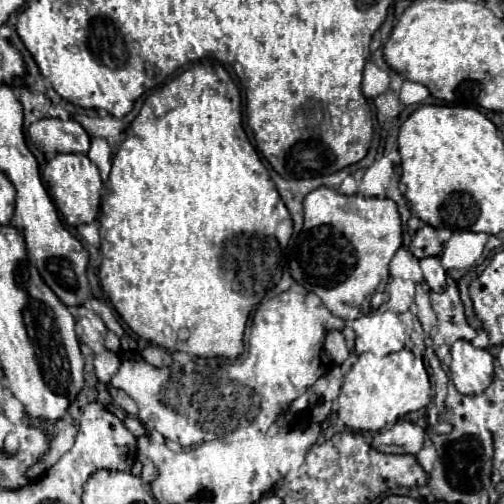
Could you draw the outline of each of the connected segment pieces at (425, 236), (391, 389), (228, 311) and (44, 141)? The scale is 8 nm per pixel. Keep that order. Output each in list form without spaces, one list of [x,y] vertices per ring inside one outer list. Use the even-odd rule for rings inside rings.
[[[429,225],[417,229],[417,233],[413,235],[413,243],[411,243],[411,253],[421,259],[421,257],[427,257],[427,255],[439,255],[441,253],[441,245],[437,245],[435,241],[435,235],[437,231]]]
[[[403,349],[385,357],[361,353],[357,363],[345,373],[337,417],[353,431],[381,431],[407,413],[427,407],[429,401],[429,374],[423,360],[413,355],[413,351]]]
[[[201,63],[201,65],[193,67],[193,69],[187,69],[185,73],[181,73],[179,77],[172,78],[166,84],[158,87],[158,89],[148,95],[143,103],[143,107],[141,107],[141,111],[139,111],[139,115],[137,115],[137,119],[131,123],[131,127],[127,129],[127,133],[125,133],[125,135],[127,135],[127,137],[123,139],[123,143],[119,145],[119,149],[117,149],[117,153],[115,153],[115,157],[113,157],[113,169],[111,169],[111,175],[109,175],[108,180],[104,183],[103,193],[101,194],[99,235],[101,235],[101,253],[103,253],[103,263],[101,263],[101,269],[99,269],[99,281],[101,281],[103,291],[109,295],[111,303],[113,303],[115,311],[121,315],[121,319],[123,319],[123,321],[133,329],[133,333],[135,333],[137,337],[145,339],[147,343],[159,345],[159,347],[163,347],[163,349],[167,349],[167,351],[171,351],[171,353],[175,353],[175,351],[183,351],[183,353],[189,353],[189,355],[193,355],[193,357],[203,357],[203,359],[213,359],[213,357],[227,357],[227,359],[235,359],[235,357],[239,357],[243,352],[243,335],[251,309],[253,309],[257,303],[261,303],[261,301],[263,301],[263,297],[265,297],[265,295],[267,295],[267,293],[269,293],[269,291],[279,283],[279,279],[281,279],[281,277],[275,277],[275,275],[279,275],[279,271],[271,271],[271,267],[279,267],[281,253],[283,253],[283,249],[287,247],[287,243],[289,243],[289,239],[291,239],[293,221],[291,221],[291,215],[289,215],[289,211],[285,209],[285,205],[283,205],[283,201],[281,201],[281,197],[279,197],[279,193],[277,193],[277,189],[275,189],[275,183],[271,181],[271,177],[269,177],[269,173],[267,173],[265,165],[261,163],[259,153],[255,151],[255,147],[249,143],[249,139],[247,139],[247,135],[245,135],[245,131],[242,127],[241,97],[239,97],[239,93],[231,93],[231,77],[227,75],[227,71],[225,71],[219,63]],[[181,329],[183,329],[183,331],[187,331],[187,333],[183,333],[183,339],[179,339],[181,335],[177,333],[177,331],[181,331]]]
[[[39,119],[26,136],[43,153],[87,153],[91,145],[87,131],[73,119]]]

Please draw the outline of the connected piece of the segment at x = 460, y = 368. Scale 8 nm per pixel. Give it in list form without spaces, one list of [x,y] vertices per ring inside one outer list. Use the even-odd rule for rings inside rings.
[[[455,341],[451,345],[451,381],[463,395],[483,393],[493,381],[495,361],[485,349],[475,349],[467,341]]]

